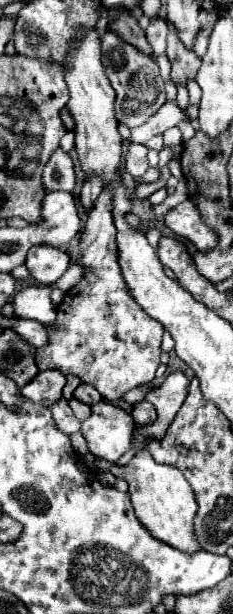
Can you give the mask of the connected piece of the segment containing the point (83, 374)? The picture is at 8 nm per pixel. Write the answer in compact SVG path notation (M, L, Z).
M103 191L89 211L81 231L79 255L73 263L83 267L81 281L71 287L57 307L57 319L47 327L49 343L37 349L35 365L75 375L93 385L103 399L119 401L133 387L155 379L161 355L163 327L155 323L127 293L117 263L115 225L111 217L111 193Z

